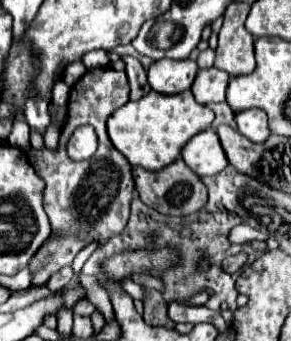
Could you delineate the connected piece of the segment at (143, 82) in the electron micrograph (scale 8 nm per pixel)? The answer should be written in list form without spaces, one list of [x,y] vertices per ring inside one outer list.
[[[121,56],[125,60],[125,72],[127,72],[127,78],[129,78],[129,86],[131,86],[131,100],[139,100],[143,98],[151,86],[147,82],[147,72],[145,68],[141,66],[139,60],[131,58],[131,56]]]

